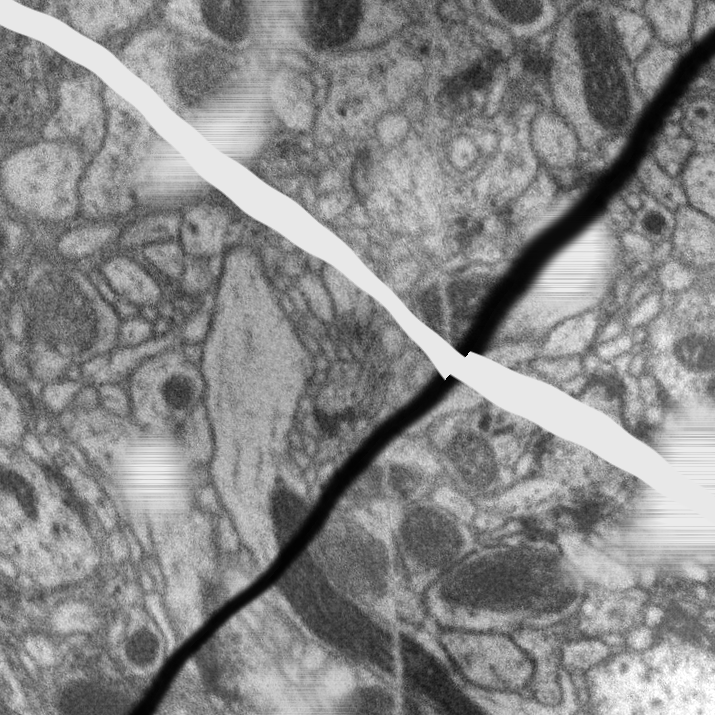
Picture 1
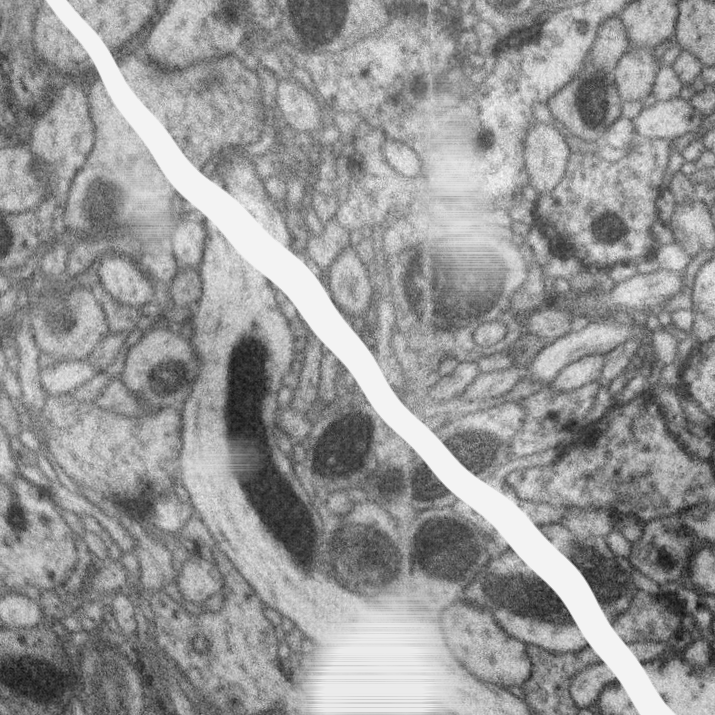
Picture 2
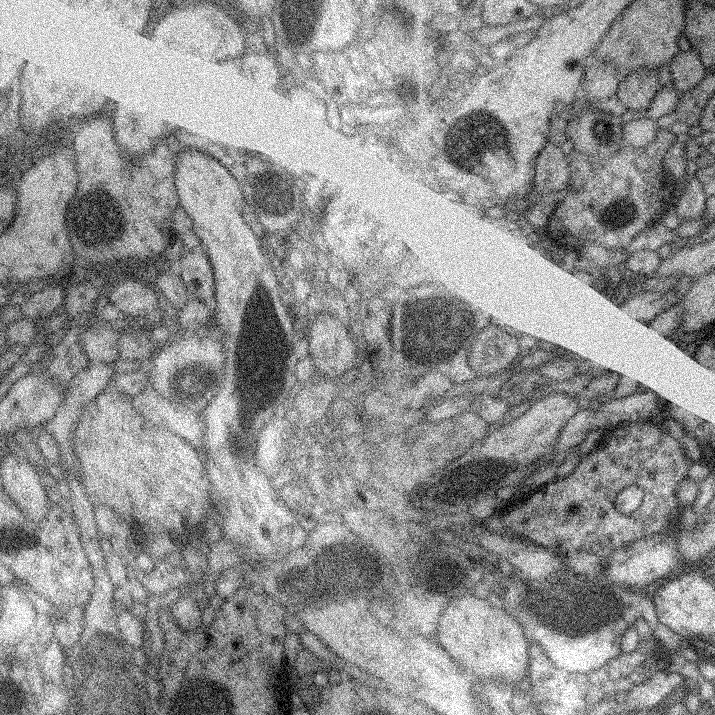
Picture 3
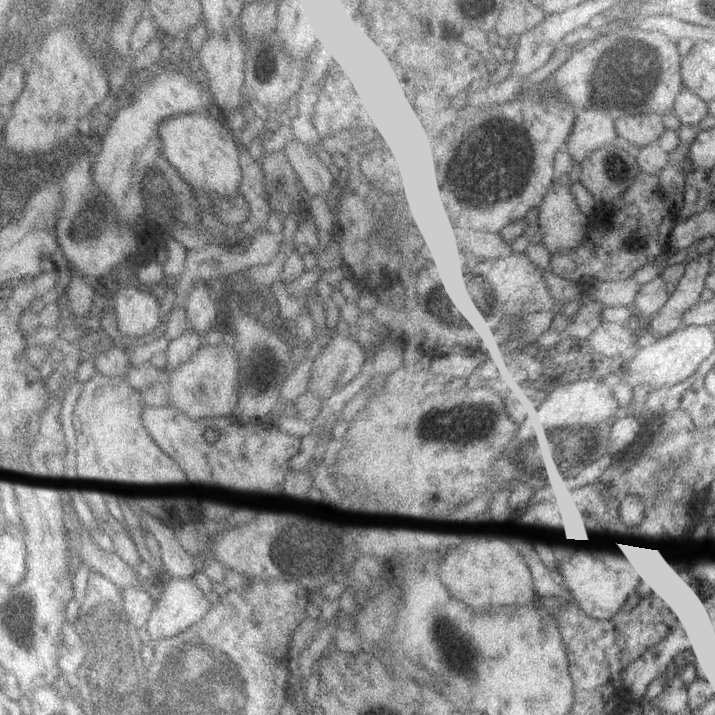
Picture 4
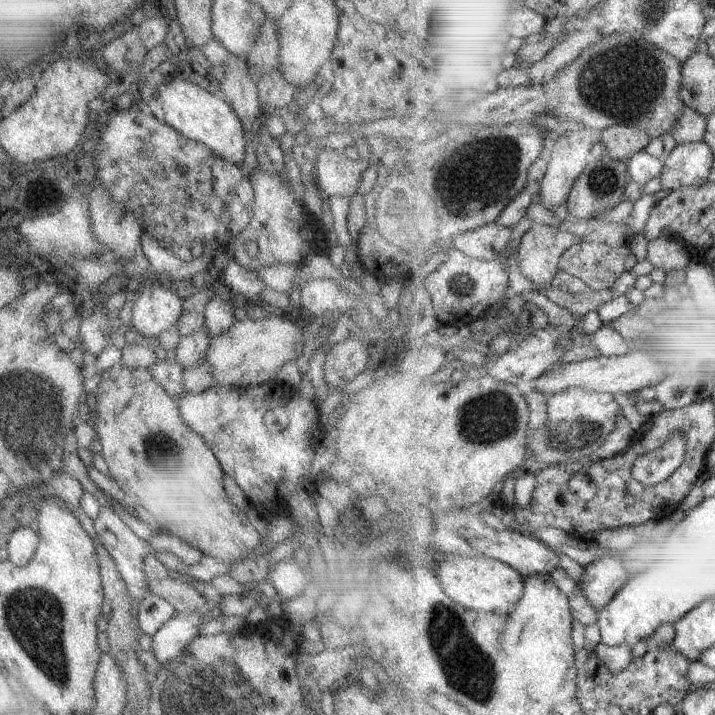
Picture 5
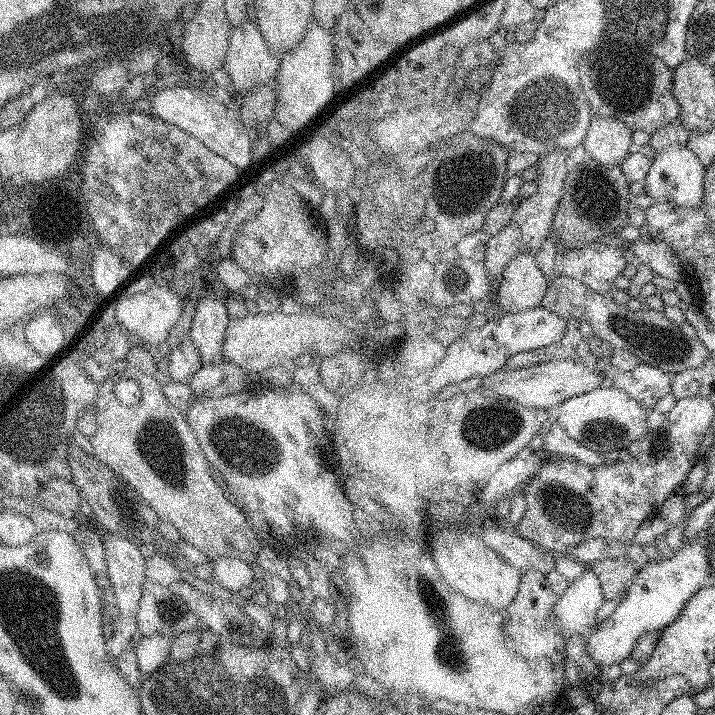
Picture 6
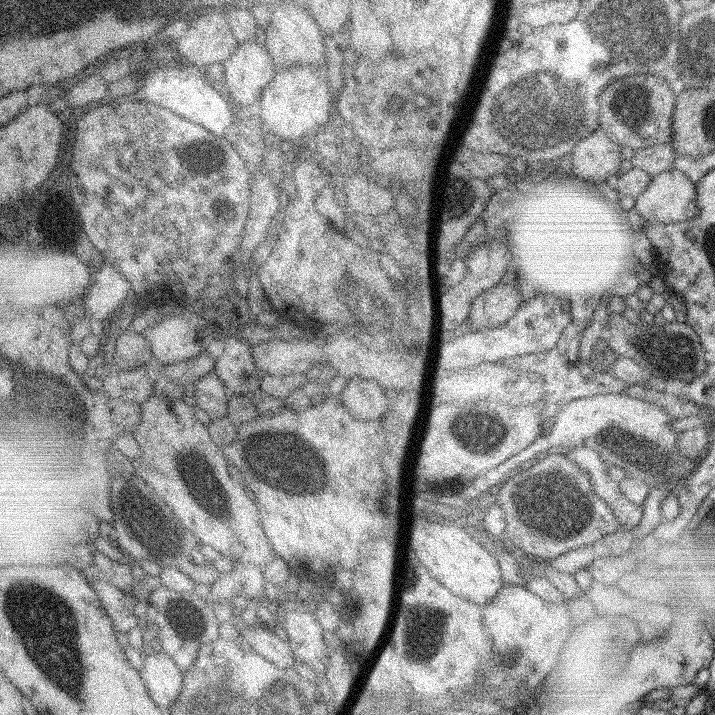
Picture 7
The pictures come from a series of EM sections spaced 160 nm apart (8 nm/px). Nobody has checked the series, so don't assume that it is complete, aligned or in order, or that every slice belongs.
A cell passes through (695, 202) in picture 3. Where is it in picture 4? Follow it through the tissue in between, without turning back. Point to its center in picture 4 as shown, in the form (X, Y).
(689, 293)

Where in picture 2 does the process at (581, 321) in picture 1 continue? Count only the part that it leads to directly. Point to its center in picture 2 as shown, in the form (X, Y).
(588, 370)

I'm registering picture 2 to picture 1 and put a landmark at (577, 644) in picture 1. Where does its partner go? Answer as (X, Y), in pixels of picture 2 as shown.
(582, 657)

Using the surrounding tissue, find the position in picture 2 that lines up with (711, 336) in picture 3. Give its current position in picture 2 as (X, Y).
(713, 346)

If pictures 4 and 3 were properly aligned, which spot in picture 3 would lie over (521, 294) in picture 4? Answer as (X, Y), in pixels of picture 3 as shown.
(490, 323)

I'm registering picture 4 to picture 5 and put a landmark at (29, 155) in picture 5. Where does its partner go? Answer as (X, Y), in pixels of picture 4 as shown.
(16, 172)

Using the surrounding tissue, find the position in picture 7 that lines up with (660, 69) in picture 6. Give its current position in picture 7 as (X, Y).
(662, 81)

